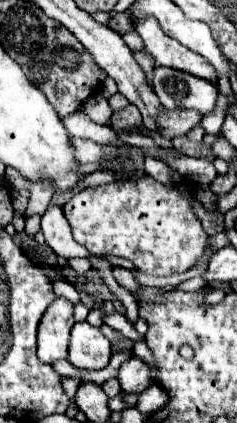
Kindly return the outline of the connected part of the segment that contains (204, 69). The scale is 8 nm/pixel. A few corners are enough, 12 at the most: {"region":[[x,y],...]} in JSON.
{"region":[[152,16],[134,20],[160,66],[216,82],[202,56],[162,32]]}

